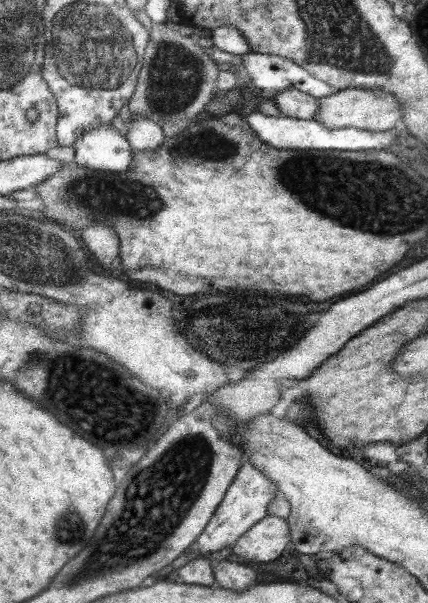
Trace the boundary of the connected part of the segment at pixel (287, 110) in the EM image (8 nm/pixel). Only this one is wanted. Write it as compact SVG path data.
M282 90L268 96L276 103L281 114L298 119L314 119L318 112L318 99L298 90Z

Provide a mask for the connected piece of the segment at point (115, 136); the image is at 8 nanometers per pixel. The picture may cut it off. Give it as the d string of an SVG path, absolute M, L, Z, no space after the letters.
M112 123L86 132L74 144L74 164L100 170L104 176L132 168L134 151L128 139L119 134Z

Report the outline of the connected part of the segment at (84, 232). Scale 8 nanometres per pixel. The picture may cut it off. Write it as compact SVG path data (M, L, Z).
M96 222L81 230L82 241L90 247L94 258L102 262L101 266L110 269L110 264L120 254L120 239L114 227Z

